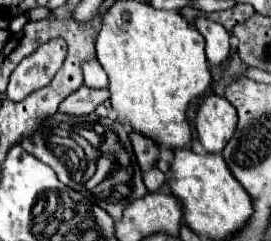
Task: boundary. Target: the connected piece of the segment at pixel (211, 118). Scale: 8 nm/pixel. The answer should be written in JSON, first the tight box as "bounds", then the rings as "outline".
{"bounds":[193,93,237,153],"outline":[[[207,93],[193,119],[199,143],[209,153],[221,153],[237,127],[235,107],[215,93]]]}

